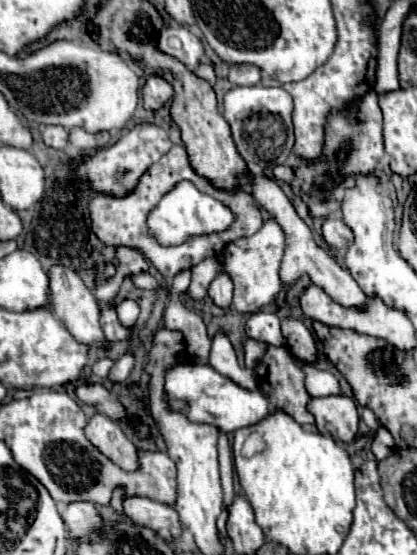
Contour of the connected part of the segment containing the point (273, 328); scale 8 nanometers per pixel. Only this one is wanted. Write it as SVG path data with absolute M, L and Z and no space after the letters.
M254 312L250 314L246 322L246 336L264 344L282 346L286 344L286 338L280 330L280 318L274 312Z

